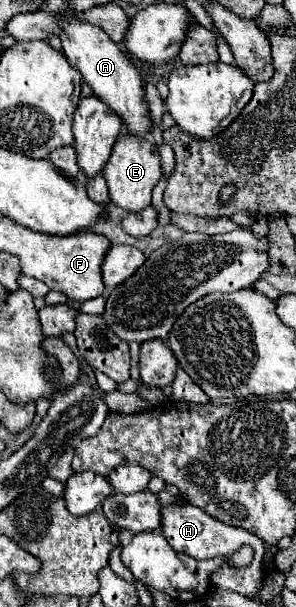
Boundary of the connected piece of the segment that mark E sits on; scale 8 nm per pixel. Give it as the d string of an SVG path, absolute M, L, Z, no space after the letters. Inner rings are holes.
M120 136L112 148L112 156L106 162L102 176L106 178L108 190L110 190L110 202L116 204L118 208L126 212L142 212L146 206L150 206L152 200L152 190L156 182L162 176L160 170L160 156L156 144L152 144L146 138L136 138L136 136Z

